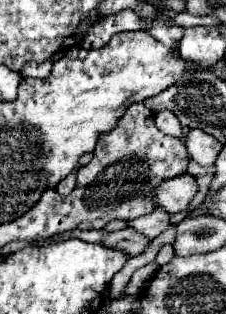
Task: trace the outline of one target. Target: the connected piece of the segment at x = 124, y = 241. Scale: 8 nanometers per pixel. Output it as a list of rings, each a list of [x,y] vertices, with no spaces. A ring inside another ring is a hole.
[[[120,229],[120,231],[114,231],[114,233],[106,233],[104,239],[100,241],[100,245],[120,249],[128,257],[142,253],[144,247],[148,247],[148,243],[150,241],[146,241],[146,237],[142,237],[140,233],[134,233],[132,229]]]

